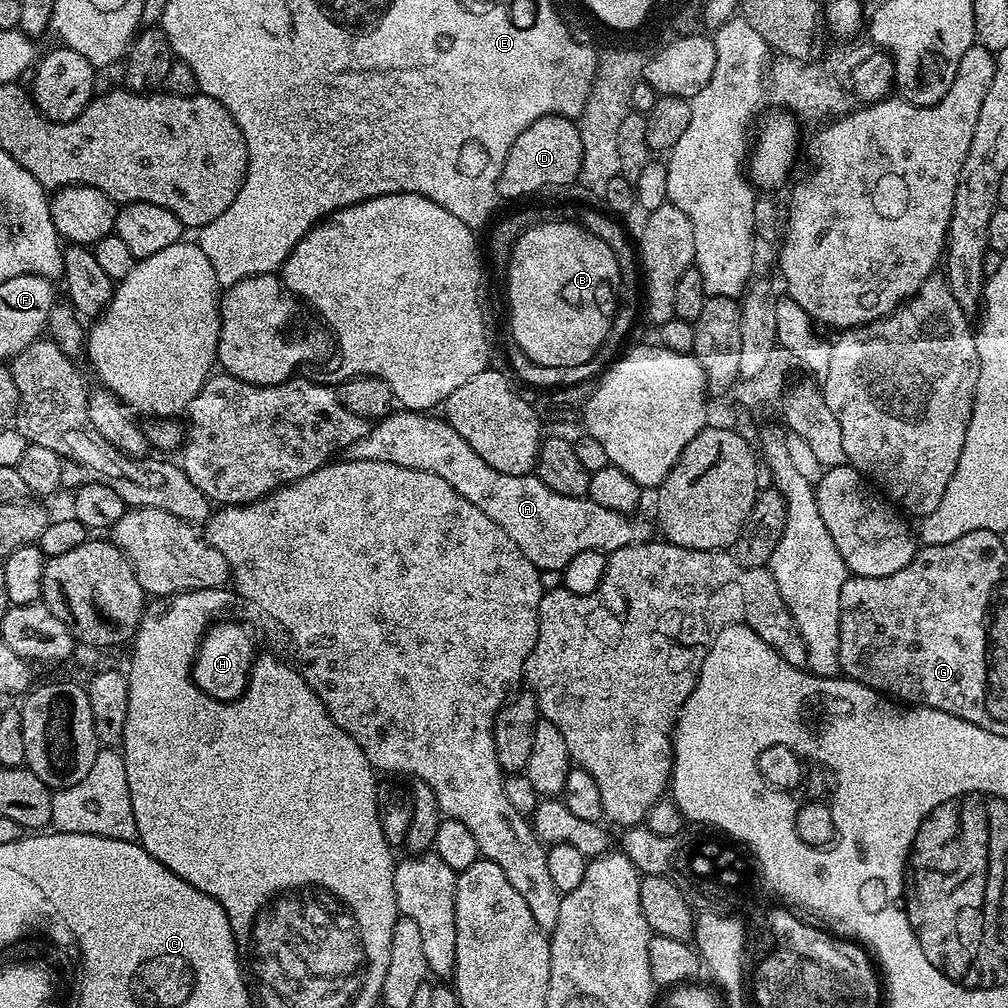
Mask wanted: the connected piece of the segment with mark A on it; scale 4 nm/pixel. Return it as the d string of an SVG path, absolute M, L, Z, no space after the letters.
M393 410L383 420L375 421L367 434L350 445L346 456L349 460L394 462L394 466L438 474L438 478L450 482L462 498L474 502L486 518L494 518L494 522L510 534L514 546L530 558L535 568L545 573L559 573L568 565L570 558L574 558L574 554L582 554L582 550L607 554L622 546L643 544L650 536L647 526L640 520L631 520L634 519L631 515L607 509L589 498L558 494L535 474L502 474L494 470L494 466L486 466L486 462L470 450L470 442L466 442L454 426L436 414Z

